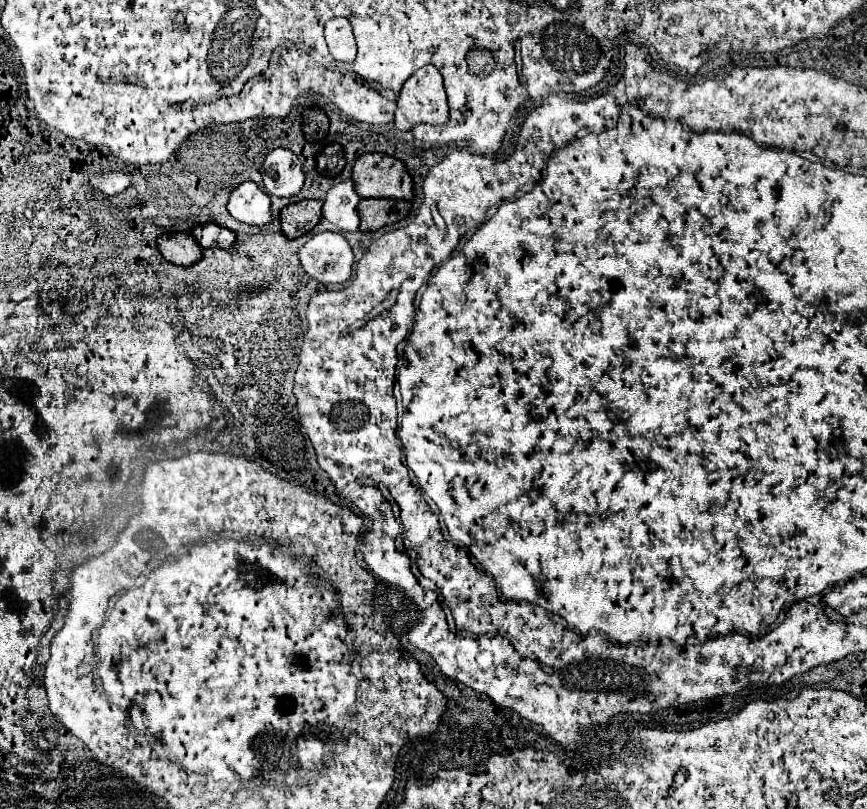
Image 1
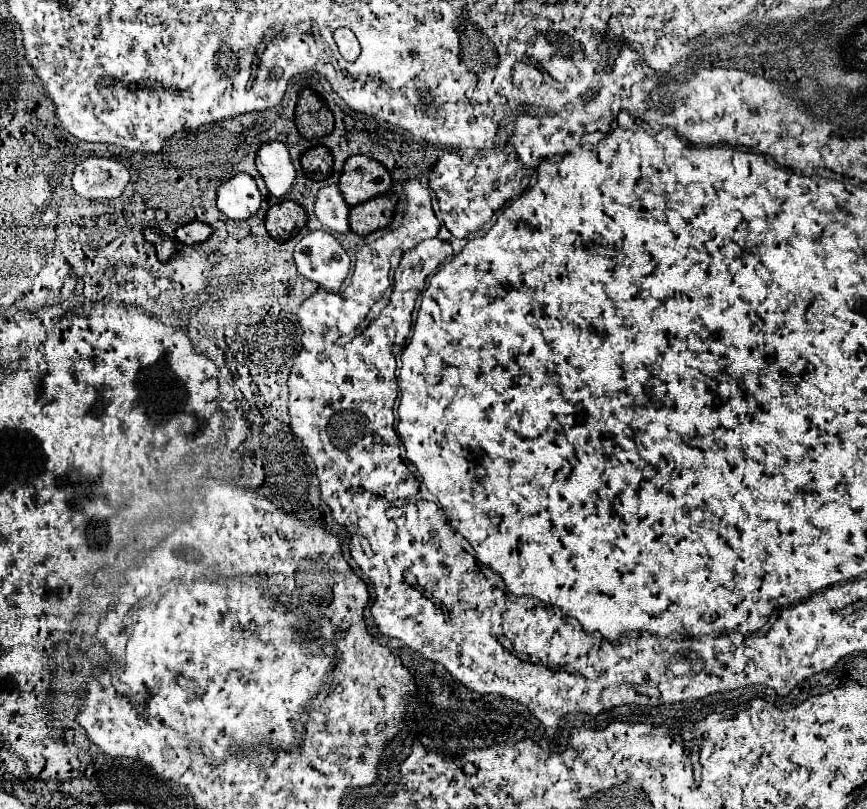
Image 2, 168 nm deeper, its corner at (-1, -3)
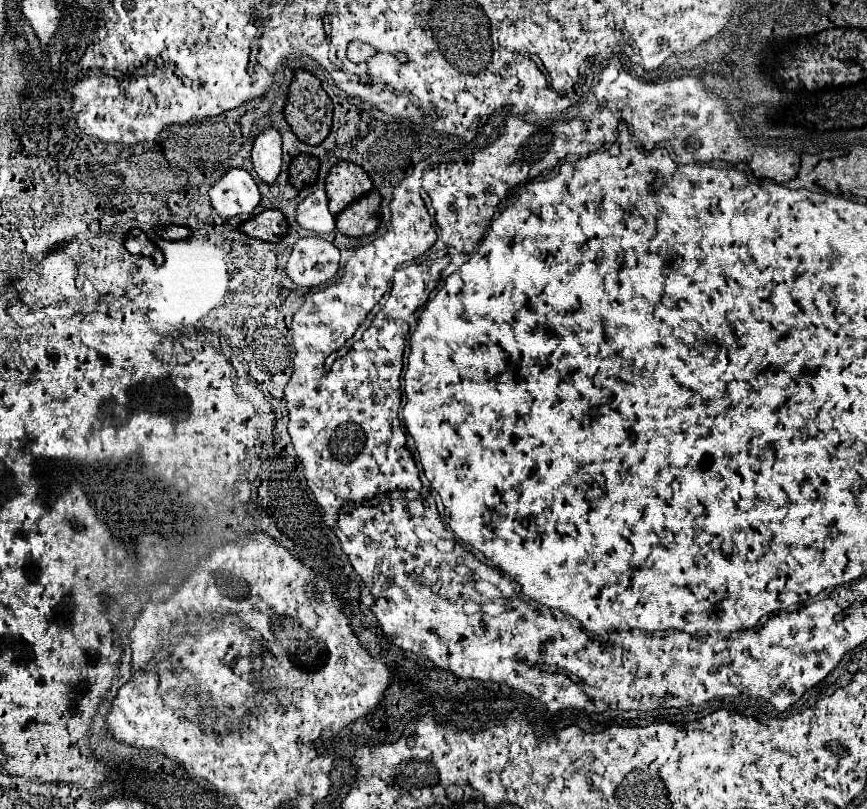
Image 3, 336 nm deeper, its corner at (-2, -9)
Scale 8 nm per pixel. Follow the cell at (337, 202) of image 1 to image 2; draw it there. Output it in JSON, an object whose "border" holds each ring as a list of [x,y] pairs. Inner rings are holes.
{"border":[[[327,185],[319,191],[315,201],[315,215],[327,229],[335,233],[349,231],[349,205],[337,185]]]}

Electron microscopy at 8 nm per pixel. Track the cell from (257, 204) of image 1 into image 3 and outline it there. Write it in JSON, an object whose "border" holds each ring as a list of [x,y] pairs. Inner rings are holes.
{"border":[[[228,169],[208,191],[210,203],[220,217],[248,215],[260,203],[256,181],[246,169]]]}

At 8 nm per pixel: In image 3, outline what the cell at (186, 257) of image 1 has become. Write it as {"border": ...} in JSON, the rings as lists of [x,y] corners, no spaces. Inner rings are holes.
{"border":[[[132,229],[132,231],[126,233],[124,247],[126,247],[126,251],[130,255],[146,255],[146,257],[152,257],[156,265],[162,265],[162,261],[164,261],[164,255],[156,249],[156,245],[140,229]]]}

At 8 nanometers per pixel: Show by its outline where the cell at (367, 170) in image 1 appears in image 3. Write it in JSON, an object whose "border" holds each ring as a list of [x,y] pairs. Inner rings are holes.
{"border":[[[348,161],[336,163],[326,177],[326,195],[330,213],[338,215],[342,209],[346,209],[352,201],[360,199],[370,189],[372,181],[362,167]]]}

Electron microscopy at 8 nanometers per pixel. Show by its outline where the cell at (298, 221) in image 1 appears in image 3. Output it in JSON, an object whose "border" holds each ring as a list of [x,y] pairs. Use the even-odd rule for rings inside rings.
{"border":[[[270,209],[270,211],[262,211],[260,215],[242,223],[240,231],[244,231],[248,237],[276,243],[288,233],[288,225],[286,225],[286,219],[284,219],[282,211]]]}

